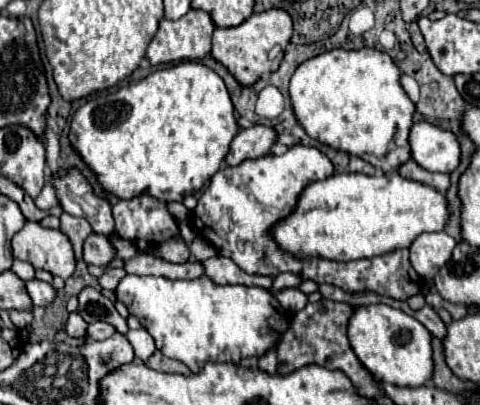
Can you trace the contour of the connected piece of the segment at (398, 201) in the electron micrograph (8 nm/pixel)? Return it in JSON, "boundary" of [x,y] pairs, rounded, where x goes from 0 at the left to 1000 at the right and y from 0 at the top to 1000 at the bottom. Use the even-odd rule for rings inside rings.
{"boundary":[[[825,422],[800,432],[700,427],[629,472],[617,521],[575,551],[571,590],[617,635],[667,630],[733,644],[854,610],[883,570],[925,570],[933,541],[933,491],[900,457],[846,442]]]}

